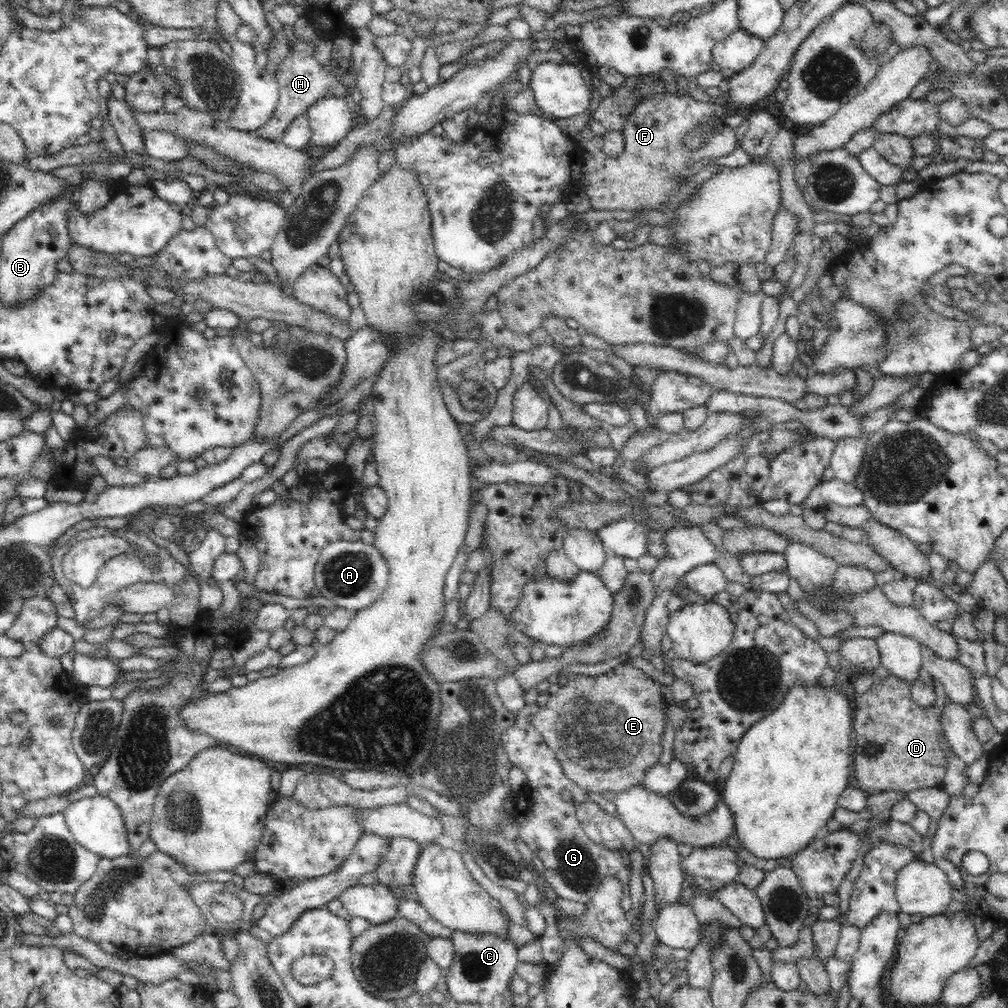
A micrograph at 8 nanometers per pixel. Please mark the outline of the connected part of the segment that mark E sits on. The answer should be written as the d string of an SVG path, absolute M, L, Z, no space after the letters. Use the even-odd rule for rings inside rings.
M626 663L620 664L615 667L615 669L596 676L586 675L585 673L575 675L566 686L560 688L557 695L549 698L547 704L541 707L540 712L538 712L536 716L533 716L531 720L532 725L536 727L536 730L548 745L548 748L554 751L555 757L558 759L566 778L569 778L576 786L586 791L601 793L603 790L612 790L612 792L615 793L619 790L626 790L629 786L640 785L642 773L648 770L648 767L654 766L654 764L659 762L658 756L660 756L660 752L662 752L660 741L662 740L664 726L662 710L660 709L662 702L664 702L664 698L660 692L660 684L652 680L651 677L648 677L641 669L632 667L632 665Z

